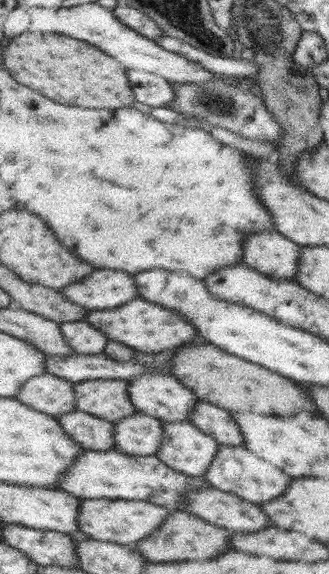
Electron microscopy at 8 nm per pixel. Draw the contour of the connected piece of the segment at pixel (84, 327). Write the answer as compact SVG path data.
M86 319L60 323L60 328L76 353L104 353L106 346L111 341L108 334L102 332L102 329L98 329L96 325L92 325Z

